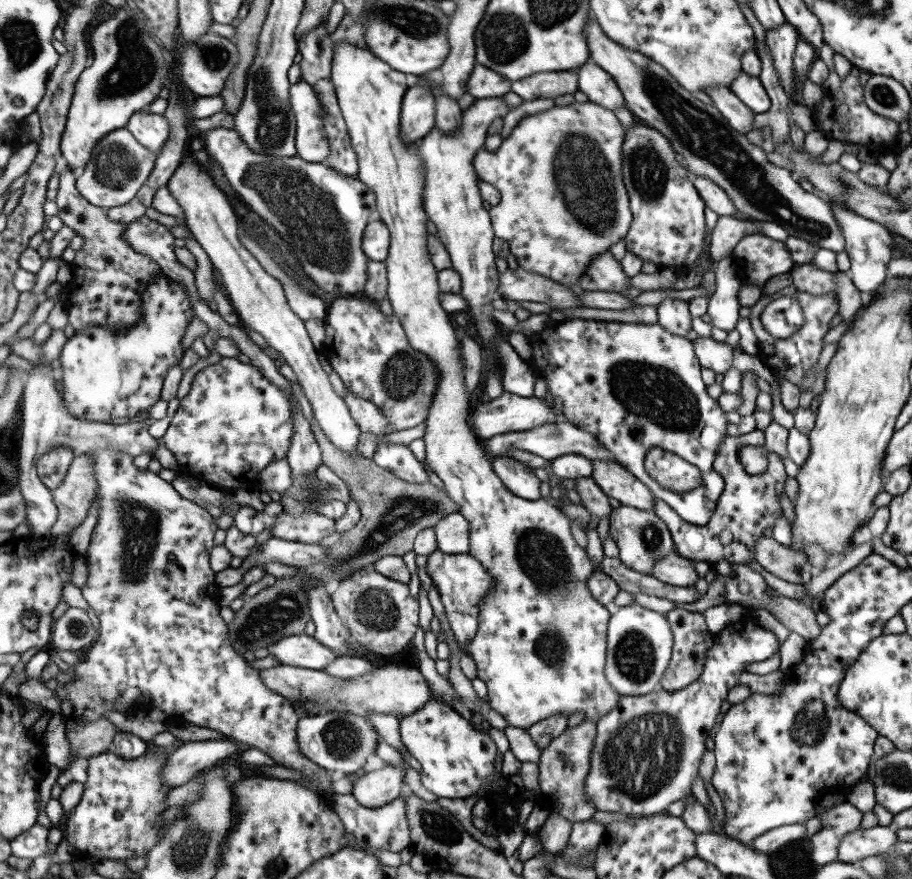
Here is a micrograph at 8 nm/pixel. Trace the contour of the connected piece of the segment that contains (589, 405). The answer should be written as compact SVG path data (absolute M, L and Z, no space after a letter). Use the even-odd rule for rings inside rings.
M566 319L565 321L562 321L561 323L558 323L558 325L555 326L555 328L547 328L547 330L541 330L538 334L534 335L535 338L541 339L541 344L543 344L543 347L541 347L540 351L536 351L534 353L534 356L531 358L532 360L532 368L536 371L539 378L541 378L546 386L546 393L545 398L550 402L551 405L553 405L553 400L555 398L558 398L561 400L561 411L563 416L565 417L565 420L569 422L572 426L575 426L576 428L579 428L580 430L583 430L583 432L587 432L590 435L593 435L593 438L597 440L597 444L601 444L601 448L605 448L607 452L611 456L613 456L613 461L617 462L621 467L626 468L627 471L629 471L637 480L640 480L645 486L651 491L651 494L653 494L654 497L660 498L665 504L669 505L669 508L672 508L674 513L679 516L685 524L689 524L690 526L702 526L705 525L709 518L712 516L713 510L716 505L716 500L718 499L718 496L720 495L720 492L723 488L723 481L722 478L714 471L712 470L712 463L713 459L715 459L715 453L717 453L717 449L719 449L719 441L723 441L723 436L726 435L725 433L725 413L721 411L721 408L719 407L719 404L716 402L715 399L710 398L707 395L705 384L703 384L703 381L700 378L700 364L697 362L696 356L693 352L692 342L690 340L685 339L683 336L675 336L674 334L671 334L670 332L667 332L664 328L661 328L660 324L653 323L649 325L645 325L644 323L622 323L622 322L615 322L615 321L595 321L593 319ZM653 448L659 448L661 451L664 452L671 452L674 456L679 456L682 460L685 460L686 462L689 462L690 464L693 464L693 466L697 467L699 471L701 471L701 484L697 486L697 488L691 488L689 492L682 492L682 493L675 493L671 492L669 489L661 488L660 484L657 484L653 479L650 478L650 476L645 472L644 466L643 466L643 460L645 457L645 454L648 451L651 451Z

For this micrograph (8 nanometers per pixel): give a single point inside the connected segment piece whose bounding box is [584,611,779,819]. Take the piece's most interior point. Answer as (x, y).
(646, 750)

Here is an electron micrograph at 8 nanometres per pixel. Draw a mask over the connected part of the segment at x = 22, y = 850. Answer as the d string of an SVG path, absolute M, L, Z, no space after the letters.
M38 823L12 840L12 856L27 858L31 861L39 856L57 854L59 843L47 843L50 827L39 825Z

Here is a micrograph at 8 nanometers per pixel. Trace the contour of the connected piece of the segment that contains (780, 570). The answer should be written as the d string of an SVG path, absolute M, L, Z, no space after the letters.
M762 536L756 542L754 559L765 572L791 584L804 585L813 575L805 555L777 543L772 537Z

